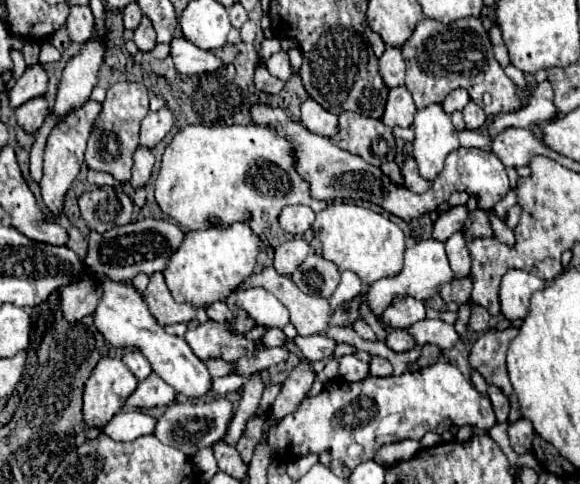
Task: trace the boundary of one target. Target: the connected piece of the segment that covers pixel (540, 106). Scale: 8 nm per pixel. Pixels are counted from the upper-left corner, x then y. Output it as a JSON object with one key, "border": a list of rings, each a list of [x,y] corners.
{"border":[[[542,82],[538,84],[538,88],[532,92],[530,102],[518,110],[518,112],[510,112],[510,114],[500,114],[494,118],[494,122],[490,124],[490,136],[496,136],[498,132],[502,132],[508,126],[516,126],[516,128],[528,128],[532,130],[534,124],[542,124],[548,122],[556,116],[556,106],[554,106],[554,90],[550,86],[550,82]]]}

